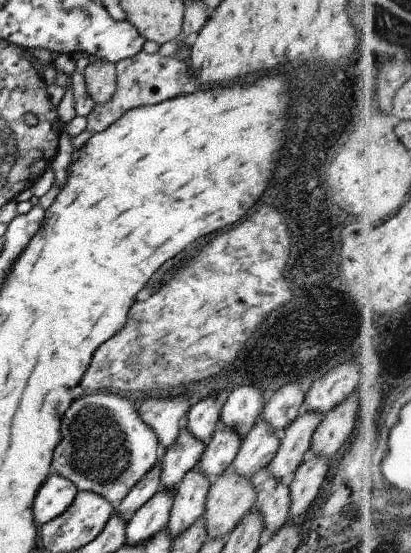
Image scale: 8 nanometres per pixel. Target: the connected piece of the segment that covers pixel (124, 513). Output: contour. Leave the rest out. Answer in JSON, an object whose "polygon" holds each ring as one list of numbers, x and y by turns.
{"polygon":[[160,446,157,448,159,457,156,460,156,464,150,468,150,472,146,472,144,478,140,478,140,481,132,486,127,496,118,505,114,506,113,510,118,512,118,516,120,516,122,520,126,521,131,517,146,500,150,500,160,489,160,456,163,451,164,449]]}

